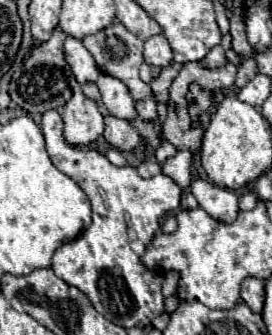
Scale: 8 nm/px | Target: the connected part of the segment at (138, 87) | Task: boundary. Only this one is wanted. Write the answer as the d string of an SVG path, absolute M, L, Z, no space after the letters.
M113 23L109 25L107 29L95 33L95 35L89 35L83 39L83 45L87 47L87 51L95 57L97 61L97 67L105 73L105 75L111 75L111 77L117 77L119 81L123 81L131 93L131 97L135 101L139 99L149 99L153 97L153 91L147 83L143 83L139 79L139 65L143 61L143 41L137 39L131 31L127 31L121 23Z

